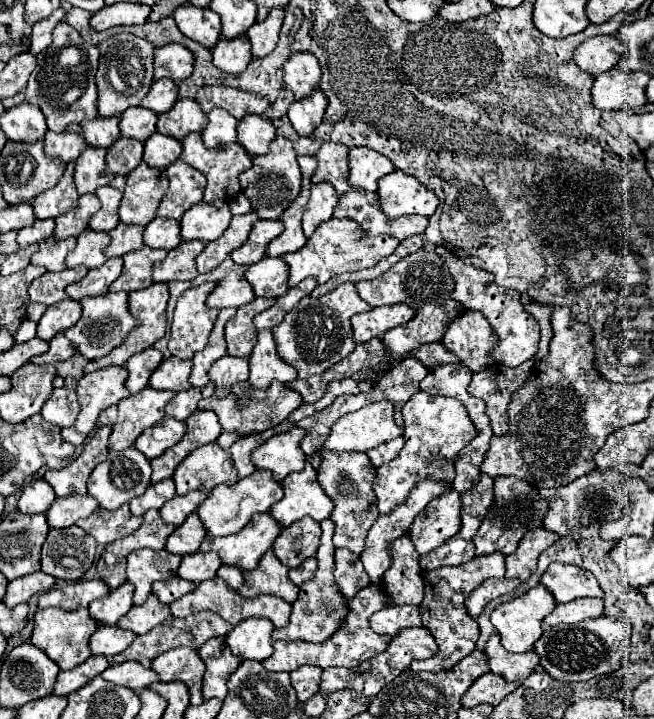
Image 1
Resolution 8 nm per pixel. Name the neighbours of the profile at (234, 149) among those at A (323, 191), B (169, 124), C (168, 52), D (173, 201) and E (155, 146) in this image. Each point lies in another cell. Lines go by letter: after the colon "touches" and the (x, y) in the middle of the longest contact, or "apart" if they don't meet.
A: apart
B: touches (189, 134)
C: apart
D: touches (199, 171)
E: touches (182, 149)

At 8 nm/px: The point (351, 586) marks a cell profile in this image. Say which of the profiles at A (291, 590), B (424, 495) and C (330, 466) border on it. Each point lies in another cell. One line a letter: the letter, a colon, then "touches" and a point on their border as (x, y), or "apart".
A: apart
B: touches (364, 569)
C: touches (348, 550)

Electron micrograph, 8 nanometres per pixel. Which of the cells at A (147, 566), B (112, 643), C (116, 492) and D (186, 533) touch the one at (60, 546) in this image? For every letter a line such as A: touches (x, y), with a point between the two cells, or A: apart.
A: apart
B: apart
C: apart
D: apart

